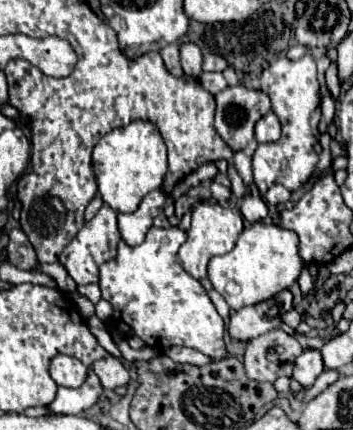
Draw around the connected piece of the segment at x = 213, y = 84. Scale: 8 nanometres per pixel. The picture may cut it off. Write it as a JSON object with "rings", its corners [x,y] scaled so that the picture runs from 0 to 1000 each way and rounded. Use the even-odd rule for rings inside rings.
{"rings":[[[575,167],[564,177],[564,186],[569,186],[569,200],[586,214],[598,214],[598,219],[615,219],[615,214],[626,214],[643,200],[643,191],[637,191],[637,181],[632,181],[626,167]]]}

